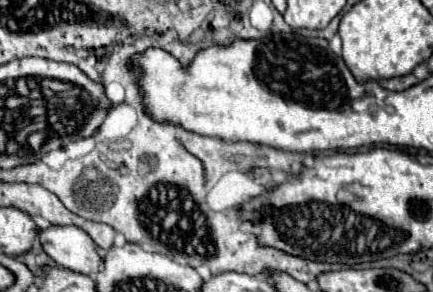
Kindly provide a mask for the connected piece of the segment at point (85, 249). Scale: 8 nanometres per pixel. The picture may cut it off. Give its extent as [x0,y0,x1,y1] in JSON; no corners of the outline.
[39,226,101,276]

